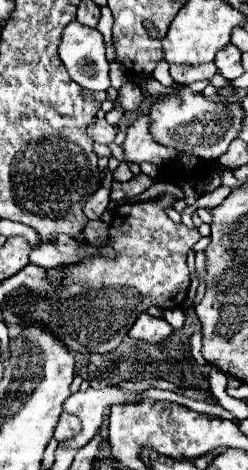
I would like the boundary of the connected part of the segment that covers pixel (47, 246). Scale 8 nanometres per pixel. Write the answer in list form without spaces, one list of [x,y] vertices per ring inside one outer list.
[[[60,235],[60,239],[52,245],[48,241],[42,241],[38,249],[30,253],[30,263],[36,263],[40,267],[60,267],[68,263],[80,263],[80,249],[84,249],[86,243],[72,239],[68,235]]]

